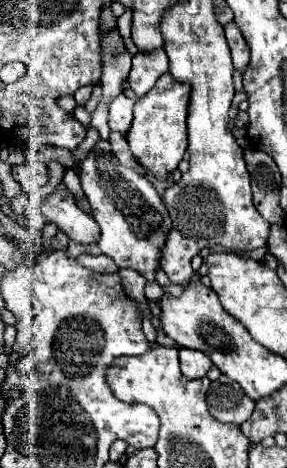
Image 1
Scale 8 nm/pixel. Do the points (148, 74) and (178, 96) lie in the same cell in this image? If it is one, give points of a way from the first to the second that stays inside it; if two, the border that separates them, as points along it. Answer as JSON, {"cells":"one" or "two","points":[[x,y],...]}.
{"cells":"two","points":[[135,100],[140,100],[144,95],[147,95],[148,91],[151,91],[156,86],[158,79],[164,73],[169,72]]}

